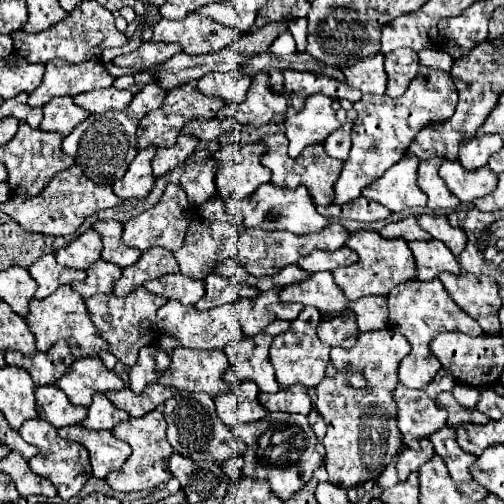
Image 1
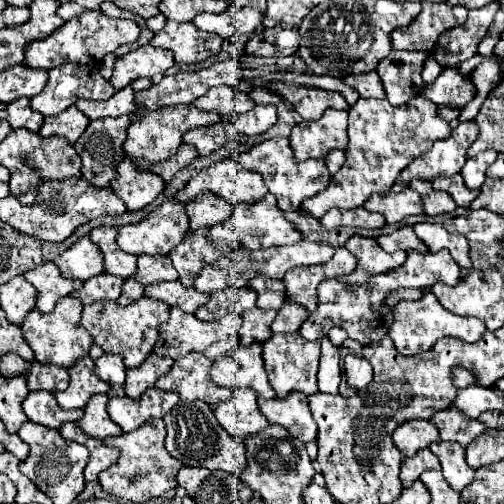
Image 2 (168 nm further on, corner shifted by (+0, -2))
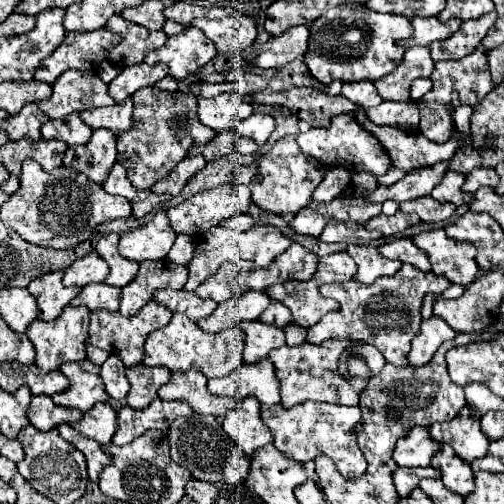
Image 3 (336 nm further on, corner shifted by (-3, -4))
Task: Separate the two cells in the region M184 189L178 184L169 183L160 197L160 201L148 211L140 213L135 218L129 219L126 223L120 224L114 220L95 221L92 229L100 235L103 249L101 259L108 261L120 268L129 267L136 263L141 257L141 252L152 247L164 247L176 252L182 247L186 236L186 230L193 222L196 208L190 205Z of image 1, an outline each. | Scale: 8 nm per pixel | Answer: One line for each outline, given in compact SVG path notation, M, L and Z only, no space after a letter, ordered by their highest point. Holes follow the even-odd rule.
M169 183L160 197L160 201L154 207L123 223L122 241L124 245L141 252L155 246L164 247L164 249L173 252L178 251L182 247L186 230L193 222L196 212L196 208L190 205L191 203L184 192L184 189L178 184Z
M114 220L95 221L92 229L100 235L103 249L101 259L120 268L129 267L141 257L141 251L124 245L123 224Z

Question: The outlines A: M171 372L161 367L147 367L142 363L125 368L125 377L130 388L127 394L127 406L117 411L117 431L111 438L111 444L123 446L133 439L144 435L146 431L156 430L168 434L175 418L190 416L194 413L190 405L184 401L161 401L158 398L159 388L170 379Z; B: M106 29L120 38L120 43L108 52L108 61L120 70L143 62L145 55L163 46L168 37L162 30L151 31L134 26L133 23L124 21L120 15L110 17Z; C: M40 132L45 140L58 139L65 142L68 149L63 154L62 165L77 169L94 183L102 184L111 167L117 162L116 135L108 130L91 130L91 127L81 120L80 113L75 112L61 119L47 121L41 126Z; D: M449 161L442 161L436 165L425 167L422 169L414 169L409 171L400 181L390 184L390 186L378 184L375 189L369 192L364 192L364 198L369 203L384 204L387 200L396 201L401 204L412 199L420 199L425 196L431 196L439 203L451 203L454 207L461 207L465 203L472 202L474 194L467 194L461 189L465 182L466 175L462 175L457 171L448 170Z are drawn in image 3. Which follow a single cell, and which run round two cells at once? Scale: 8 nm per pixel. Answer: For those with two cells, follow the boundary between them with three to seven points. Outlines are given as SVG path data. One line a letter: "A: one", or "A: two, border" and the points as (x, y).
A: two, border (157, 398), (143, 408), (137, 409), (127, 406)
B: one
C: two, border (93, 130), (90, 138), (84, 144), (68, 146)
D: two, border (447, 169), (430, 190), (430, 195)

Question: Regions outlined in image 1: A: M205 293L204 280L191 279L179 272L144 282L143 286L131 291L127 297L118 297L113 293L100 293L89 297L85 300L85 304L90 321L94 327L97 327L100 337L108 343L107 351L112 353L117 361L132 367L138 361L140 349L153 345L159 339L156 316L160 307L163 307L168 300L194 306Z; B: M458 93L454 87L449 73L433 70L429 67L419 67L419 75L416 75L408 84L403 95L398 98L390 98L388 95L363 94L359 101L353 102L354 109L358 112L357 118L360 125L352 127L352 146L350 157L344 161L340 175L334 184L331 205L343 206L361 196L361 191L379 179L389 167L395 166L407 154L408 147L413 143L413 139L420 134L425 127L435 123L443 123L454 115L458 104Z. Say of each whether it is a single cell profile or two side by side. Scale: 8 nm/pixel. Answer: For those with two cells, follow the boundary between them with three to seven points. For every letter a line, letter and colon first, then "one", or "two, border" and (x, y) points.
A: two, border (143, 285), (149, 292), (160, 294), (169, 299)
B: one

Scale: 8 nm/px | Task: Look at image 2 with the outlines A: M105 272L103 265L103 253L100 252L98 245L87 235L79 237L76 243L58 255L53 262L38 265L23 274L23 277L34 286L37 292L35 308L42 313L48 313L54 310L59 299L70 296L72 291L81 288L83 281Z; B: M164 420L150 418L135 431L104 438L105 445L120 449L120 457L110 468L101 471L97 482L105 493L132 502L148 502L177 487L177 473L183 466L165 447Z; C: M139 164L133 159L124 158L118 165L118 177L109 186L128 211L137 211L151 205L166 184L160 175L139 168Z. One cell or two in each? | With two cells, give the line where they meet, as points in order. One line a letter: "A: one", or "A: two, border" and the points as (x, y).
A: two, border (52, 262), (61, 274), (70, 278), (77, 278), (82, 282)
B: one
C: one

